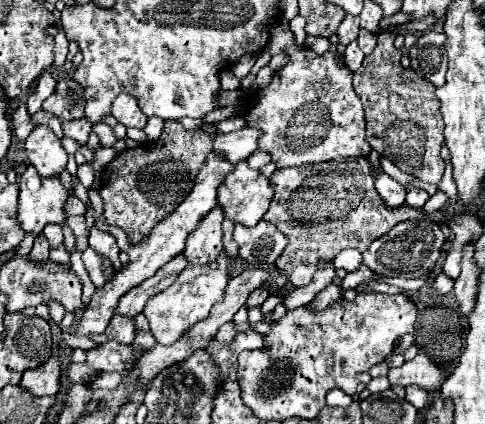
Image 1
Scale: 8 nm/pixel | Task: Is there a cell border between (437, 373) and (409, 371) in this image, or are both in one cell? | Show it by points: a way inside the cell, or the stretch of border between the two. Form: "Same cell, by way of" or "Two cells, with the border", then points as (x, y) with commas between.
Same cell, by way of (423, 369)

